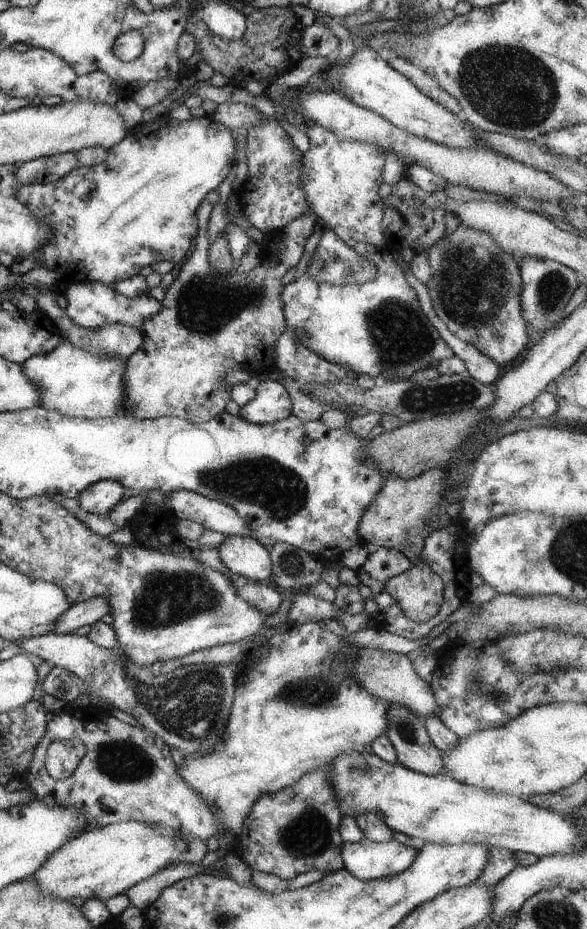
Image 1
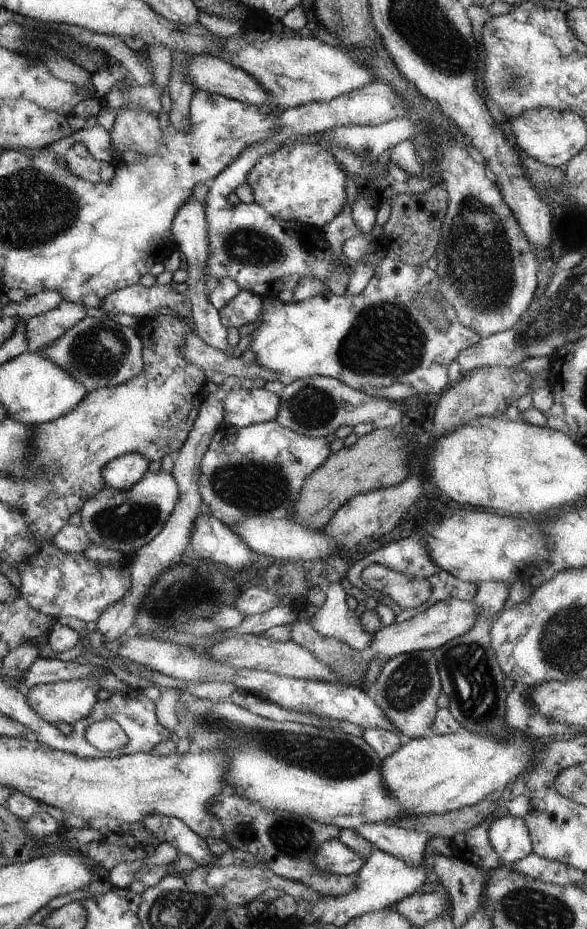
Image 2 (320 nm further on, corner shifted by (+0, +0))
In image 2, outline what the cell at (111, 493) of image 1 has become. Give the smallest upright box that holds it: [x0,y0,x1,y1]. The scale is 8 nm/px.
[103,452,151,490]

